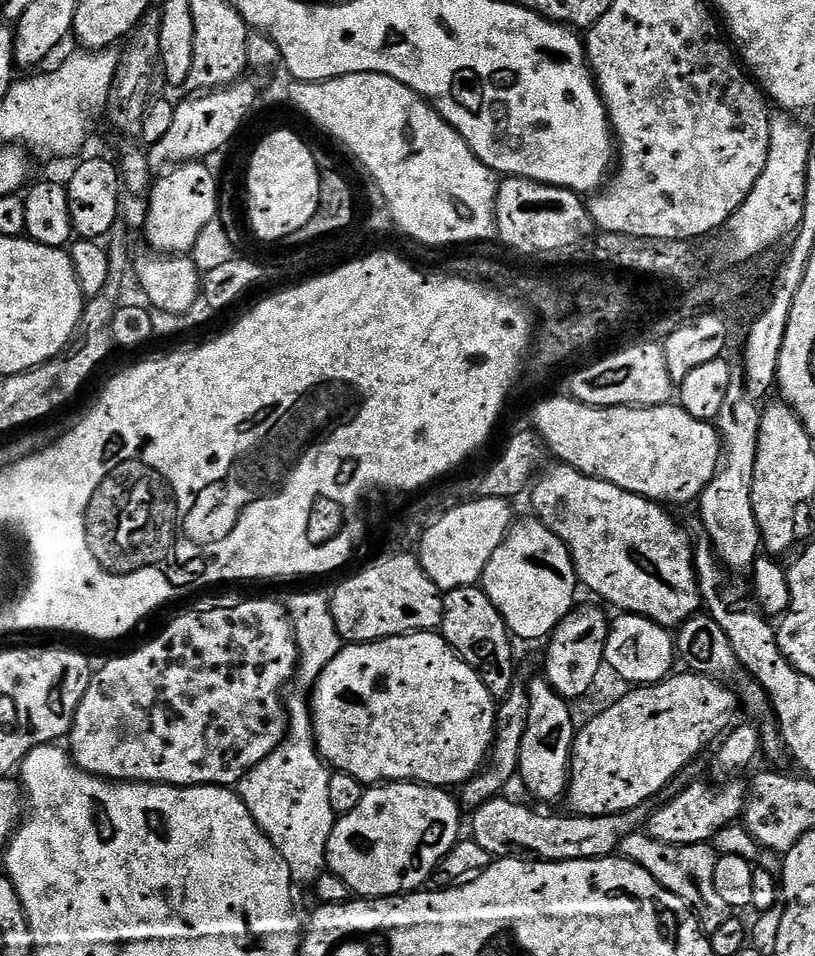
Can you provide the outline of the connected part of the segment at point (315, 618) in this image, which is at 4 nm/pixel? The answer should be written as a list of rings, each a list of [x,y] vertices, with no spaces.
[[[296,592],[286,600],[288,616],[296,635],[300,661],[284,693],[284,708],[288,712],[288,732],[280,743],[258,766],[242,777],[238,785],[240,800],[250,810],[254,822],[270,838],[290,867],[295,885],[313,885],[328,862],[328,843],[332,828],[338,819],[330,806],[330,778],[332,772],[316,748],[312,732],[312,706],[310,693],[318,678],[334,658],[338,658],[346,641],[334,626],[332,601],[320,592]]]

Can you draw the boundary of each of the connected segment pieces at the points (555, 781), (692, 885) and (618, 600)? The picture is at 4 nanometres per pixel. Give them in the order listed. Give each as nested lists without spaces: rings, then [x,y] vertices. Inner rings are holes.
[[[547,679],[527,681],[530,714],[528,729],[522,734],[520,771],[518,780],[528,787],[532,796],[540,800],[556,800],[568,790],[568,778],[572,770],[572,747],[576,741],[578,724],[572,721],[569,701],[548,685]]]
[[[637,830],[623,840],[618,850],[625,859],[642,866],[663,888],[670,890],[676,897],[682,898],[692,909],[700,928],[711,934],[734,915],[733,908],[727,905],[723,897],[719,897],[718,890],[714,889],[714,869],[717,865],[718,852],[712,846],[706,842],[665,844],[658,842],[645,831]]]
[[[557,463],[555,467],[550,469],[548,473],[545,471],[543,474],[535,477],[534,483],[530,488],[530,493],[532,492],[532,508],[536,511],[533,513],[535,513],[539,520],[568,547],[568,553],[572,555],[572,561],[576,567],[577,581],[583,587],[585,584],[594,595],[601,596],[605,600],[605,602],[603,601],[605,605],[613,604],[614,607],[620,608],[616,610],[619,610],[621,613],[632,612],[635,616],[645,616],[669,630],[679,629],[681,624],[686,623],[690,617],[697,615],[701,611],[702,601],[700,599],[700,583],[696,580],[694,544],[688,541],[687,534],[676,525],[675,518],[668,513],[671,511],[663,503],[648,500],[645,496],[639,496],[638,494],[630,494],[626,490],[622,490],[605,480],[590,478],[586,474],[568,467],[567,464]]]

